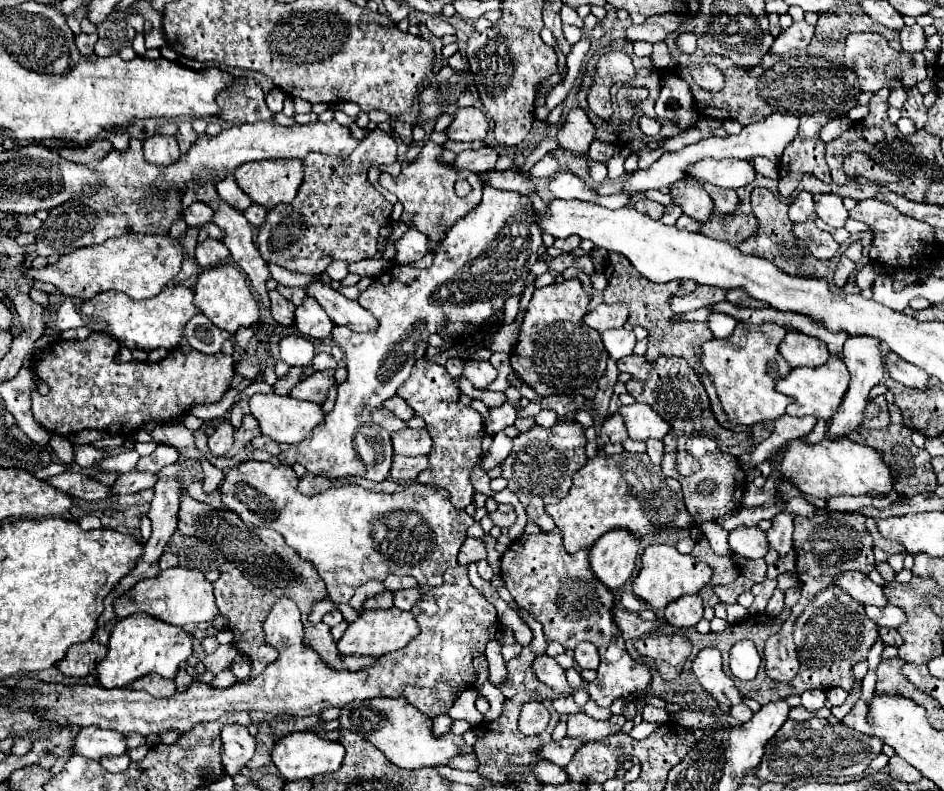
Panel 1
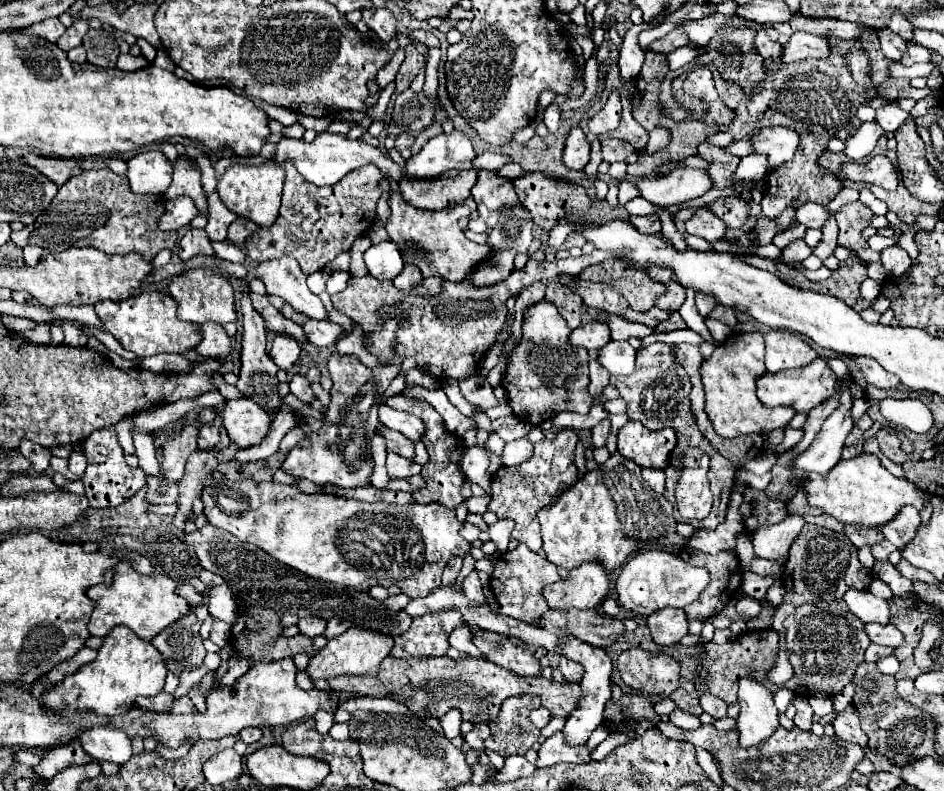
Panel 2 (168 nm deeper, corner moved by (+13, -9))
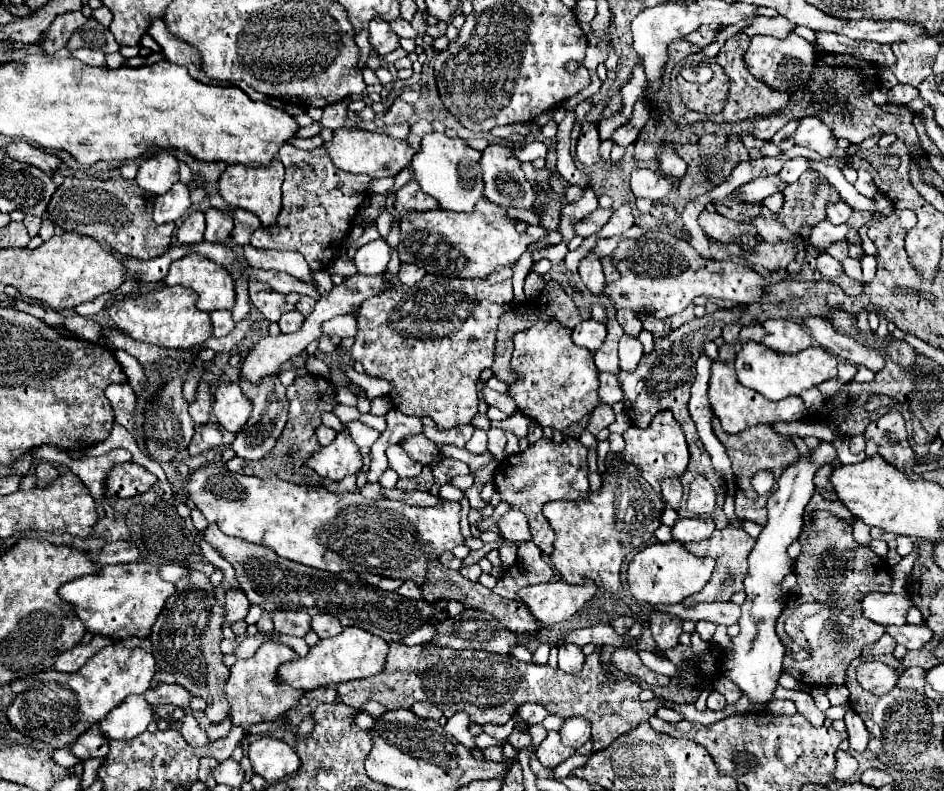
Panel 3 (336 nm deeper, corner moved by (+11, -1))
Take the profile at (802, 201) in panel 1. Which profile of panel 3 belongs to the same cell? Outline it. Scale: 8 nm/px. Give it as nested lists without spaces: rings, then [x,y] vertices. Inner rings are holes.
[[[843,200],[837,204],[827,204],[827,220],[833,224],[843,224],[849,220],[849,216],[853,214],[853,208],[847,206]]]

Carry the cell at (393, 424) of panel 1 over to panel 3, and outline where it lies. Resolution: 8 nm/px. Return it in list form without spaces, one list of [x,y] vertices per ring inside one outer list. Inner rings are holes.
[[[423,434],[407,436],[403,442],[403,450],[407,450],[407,454],[423,466],[435,466],[443,460],[441,448],[435,442],[431,442],[429,438],[425,438]]]

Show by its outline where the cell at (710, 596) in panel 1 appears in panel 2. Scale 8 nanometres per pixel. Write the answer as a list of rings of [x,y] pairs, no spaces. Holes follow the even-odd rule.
[[[695,548],[681,550],[681,558],[691,566],[703,566],[711,574],[709,586],[701,592],[701,596],[685,606],[685,614],[689,620],[707,620],[715,616],[733,596],[733,592],[741,584],[741,564],[735,554],[705,554]]]

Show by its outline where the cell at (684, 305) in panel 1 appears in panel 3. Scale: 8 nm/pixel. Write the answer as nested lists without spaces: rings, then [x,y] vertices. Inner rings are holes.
[[[621,308],[621,310],[617,310],[617,322],[619,322],[619,326],[623,328],[625,334],[639,336],[639,332],[641,332],[641,320],[637,318],[637,312]]]

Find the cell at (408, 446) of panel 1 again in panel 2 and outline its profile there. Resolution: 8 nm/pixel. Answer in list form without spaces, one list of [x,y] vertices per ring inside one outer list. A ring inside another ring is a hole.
[[[387,452],[387,472],[391,478],[409,478],[421,472],[421,464],[417,464],[415,460],[403,458],[399,454]]]

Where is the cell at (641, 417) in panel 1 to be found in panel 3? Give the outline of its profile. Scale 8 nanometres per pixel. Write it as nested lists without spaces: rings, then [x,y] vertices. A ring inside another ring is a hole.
[[[669,410],[657,412],[653,422],[643,430],[637,426],[631,426],[623,434],[623,438],[625,438],[625,450],[621,452],[623,454],[621,460],[627,464],[635,464],[639,468],[639,474],[651,484],[655,492],[661,492],[661,480],[685,474],[689,464],[689,450],[687,450],[687,442],[681,432],[681,426]]]

